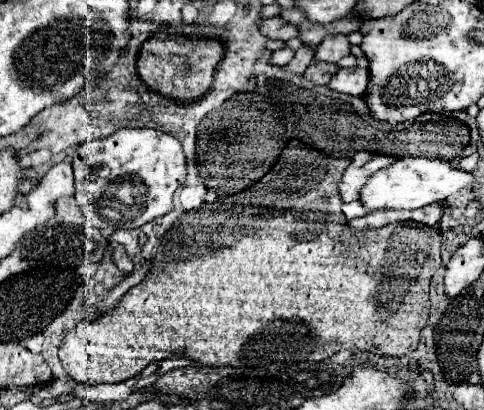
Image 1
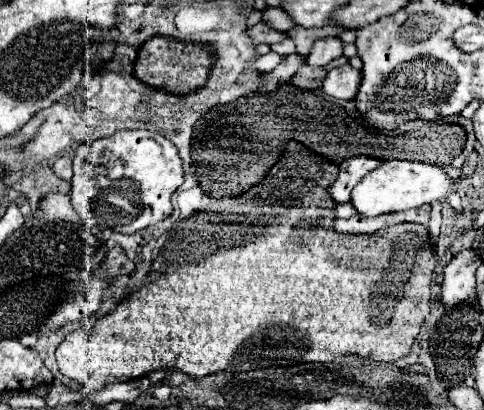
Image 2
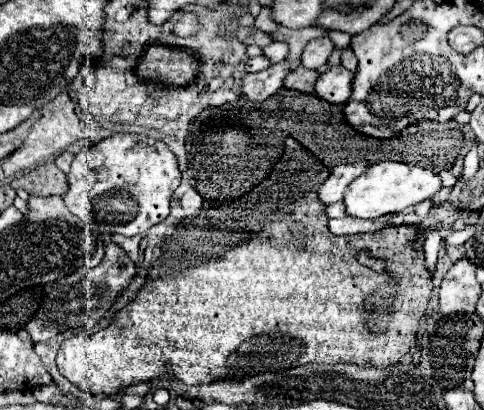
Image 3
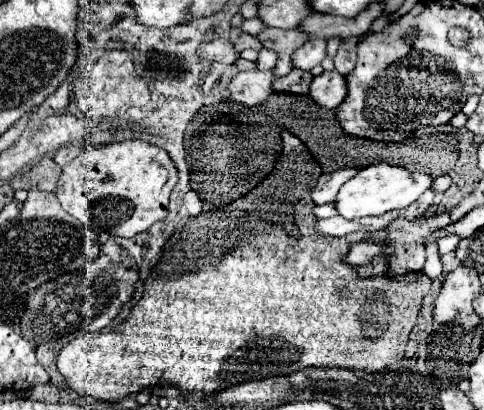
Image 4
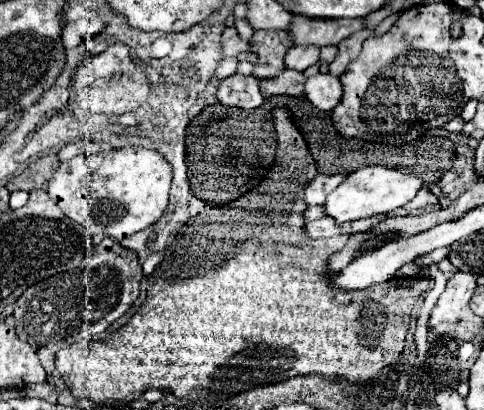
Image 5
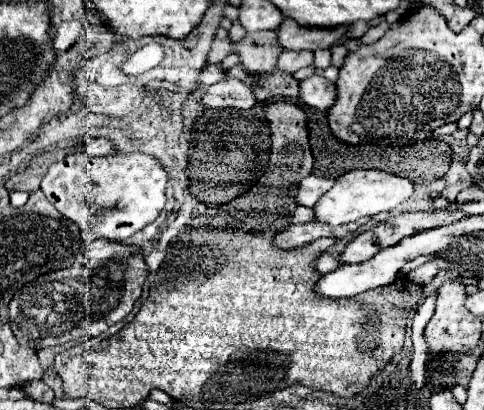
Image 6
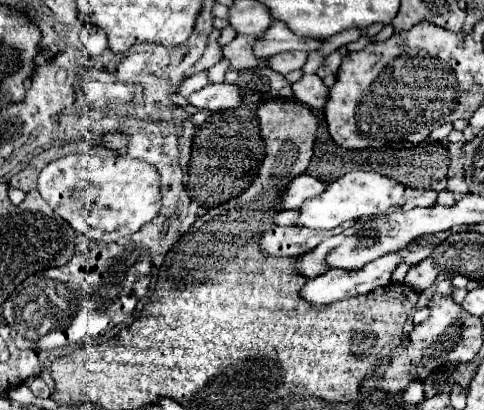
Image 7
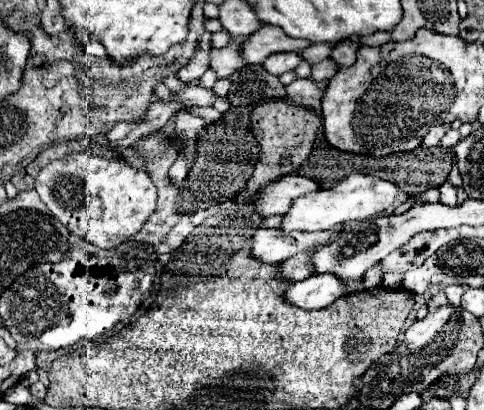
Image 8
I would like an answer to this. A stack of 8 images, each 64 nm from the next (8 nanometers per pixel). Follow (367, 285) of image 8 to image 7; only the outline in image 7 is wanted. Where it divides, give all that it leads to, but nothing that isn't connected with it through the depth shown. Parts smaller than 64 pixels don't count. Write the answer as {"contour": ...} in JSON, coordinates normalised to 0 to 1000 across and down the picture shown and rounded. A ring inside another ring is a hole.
{"contour":[[[806,620],[773,634],[769,644],[756,644],[748,659],[731,659],[731,663],[674,659],[669,668],[640,678],[620,702],[620,722],[645,746],[669,746],[740,717],[760,717],[773,702],[802,698],[806,668],[822,644],[826,644],[826,624]]]}

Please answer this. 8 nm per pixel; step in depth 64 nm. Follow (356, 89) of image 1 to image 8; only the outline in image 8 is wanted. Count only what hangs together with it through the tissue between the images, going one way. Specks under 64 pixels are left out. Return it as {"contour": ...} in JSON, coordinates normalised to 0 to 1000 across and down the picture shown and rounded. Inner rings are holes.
{"contour":[[[632,190],[632,195],[607,195],[591,210],[591,239],[603,254],[628,259],[628,263],[645,263],[645,268],[661,268],[661,239],[665,239],[665,220],[653,215],[653,200]]]}

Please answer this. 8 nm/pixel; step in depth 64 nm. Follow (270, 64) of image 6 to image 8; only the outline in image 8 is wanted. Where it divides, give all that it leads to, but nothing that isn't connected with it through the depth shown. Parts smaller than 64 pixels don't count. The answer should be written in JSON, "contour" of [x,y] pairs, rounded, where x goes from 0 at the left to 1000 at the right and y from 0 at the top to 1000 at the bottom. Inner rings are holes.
{"contour":[[[483,93],[467,117],[434,127],[434,166],[446,176],[450,195],[471,190],[483,171],[492,171],[492,166],[504,161],[500,127],[496,127],[500,98],[504,93]]]}

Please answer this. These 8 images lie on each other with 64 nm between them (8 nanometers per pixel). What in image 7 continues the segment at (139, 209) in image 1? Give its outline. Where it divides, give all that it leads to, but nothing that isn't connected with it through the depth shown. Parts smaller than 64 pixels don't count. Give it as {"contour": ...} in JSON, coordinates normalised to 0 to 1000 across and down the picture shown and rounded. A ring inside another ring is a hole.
{"contour":[[[132,380],[103,395],[83,420],[79,468],[103,498],[103,507],[157,566],[219,600],[244,590],[244,580],[285,566],[298,546],[326,527],[335,502],[331,429],[322,410],[269,380]]]}

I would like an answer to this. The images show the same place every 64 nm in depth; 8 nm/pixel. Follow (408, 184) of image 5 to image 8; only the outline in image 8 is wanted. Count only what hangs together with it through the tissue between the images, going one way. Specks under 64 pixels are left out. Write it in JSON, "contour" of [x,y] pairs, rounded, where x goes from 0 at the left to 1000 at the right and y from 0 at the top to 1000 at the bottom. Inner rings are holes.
{"contour":[[[731,420],[682,463],[657,463],[657,468],[612,483],[603,493],[603,507],[583,527],[583,546],[574,556],[587,571],[661,566],[661,561],[686,561],[694,546],[711,546],[711,541],[727,541],[727,537],[760,537],[760,532],[785,527],[798,507],[806,507],[818,473],[822,473],[818,449]]]}

